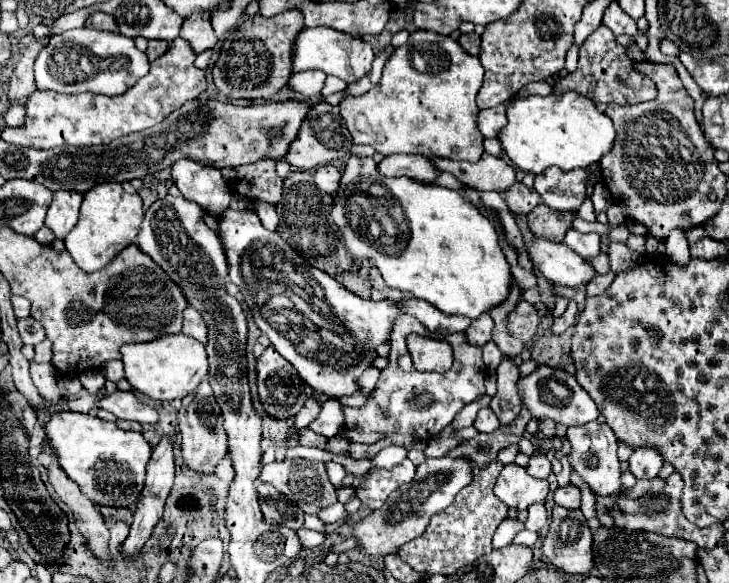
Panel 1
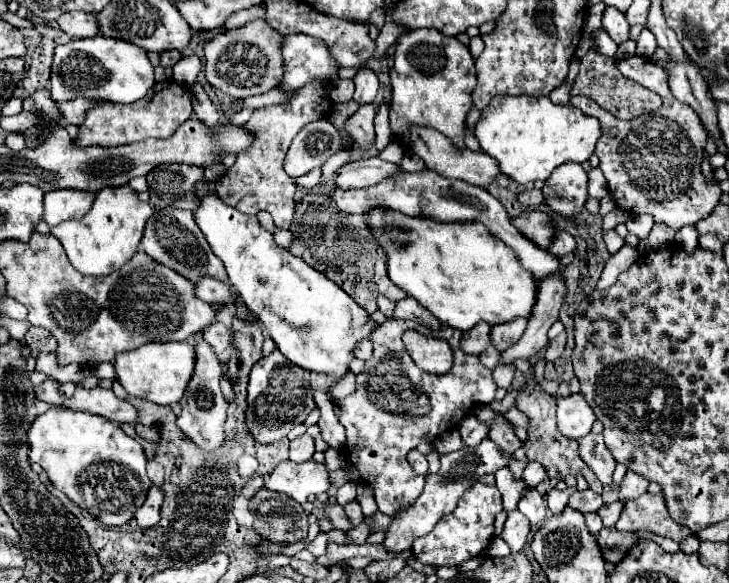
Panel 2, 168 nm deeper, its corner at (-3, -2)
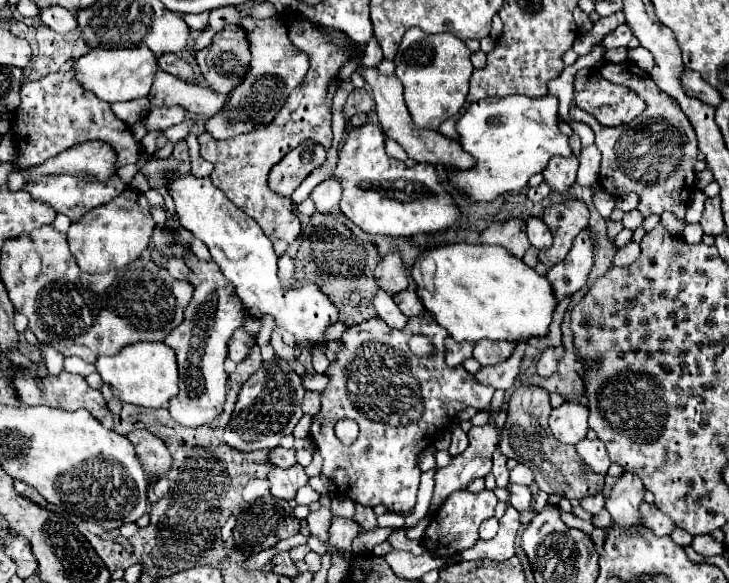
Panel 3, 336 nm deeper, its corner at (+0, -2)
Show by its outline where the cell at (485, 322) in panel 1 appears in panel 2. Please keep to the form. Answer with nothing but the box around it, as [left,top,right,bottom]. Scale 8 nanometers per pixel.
[461,322,491,354]

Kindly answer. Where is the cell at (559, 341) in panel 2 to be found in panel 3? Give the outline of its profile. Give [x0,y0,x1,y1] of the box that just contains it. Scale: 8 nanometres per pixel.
[536,348,558,378]

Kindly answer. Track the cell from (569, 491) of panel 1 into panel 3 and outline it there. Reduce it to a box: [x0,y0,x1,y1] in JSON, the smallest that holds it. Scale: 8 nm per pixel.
[580,494,604,514]

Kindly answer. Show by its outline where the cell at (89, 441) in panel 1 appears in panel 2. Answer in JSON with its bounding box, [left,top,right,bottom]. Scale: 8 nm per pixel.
[27,410,151,526]

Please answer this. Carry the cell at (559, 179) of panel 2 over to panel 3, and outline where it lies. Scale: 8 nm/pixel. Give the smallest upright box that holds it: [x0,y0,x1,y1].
[544,154,578,192]

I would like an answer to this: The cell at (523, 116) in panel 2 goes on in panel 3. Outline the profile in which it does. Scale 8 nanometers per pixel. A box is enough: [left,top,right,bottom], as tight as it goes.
[450,96,570,202]

